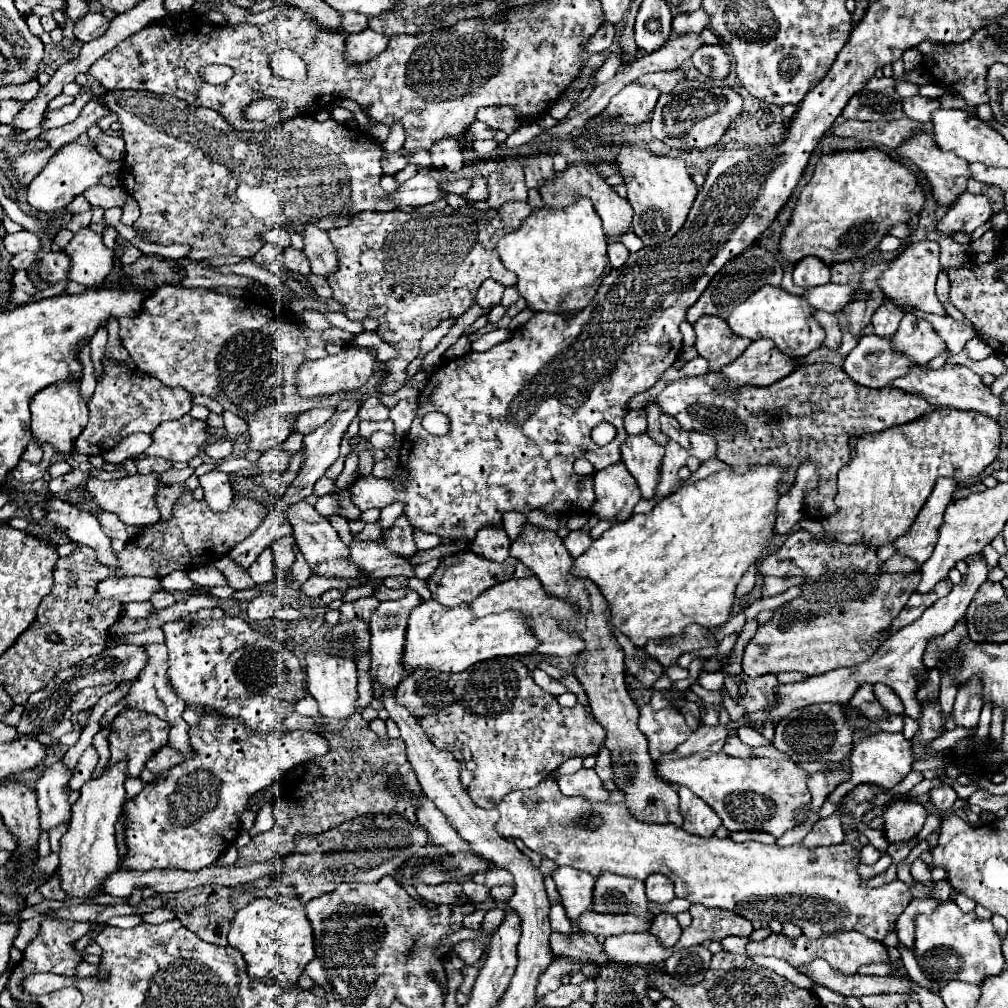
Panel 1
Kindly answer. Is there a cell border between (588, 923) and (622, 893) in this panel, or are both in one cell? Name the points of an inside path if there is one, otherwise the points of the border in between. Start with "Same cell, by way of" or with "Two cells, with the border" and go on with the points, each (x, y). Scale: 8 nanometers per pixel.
Two cells, with the border (593, 911), (597, 913), (617, 915), (633, 914), (637, 917), (645, 918), (651, 921)

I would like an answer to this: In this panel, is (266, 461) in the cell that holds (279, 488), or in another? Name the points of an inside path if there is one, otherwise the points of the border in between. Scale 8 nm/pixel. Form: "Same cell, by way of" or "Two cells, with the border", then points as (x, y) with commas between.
Two cells, with the border (258, 473), (284, 473), (288, 469), (290, 460), (293, 458), (293, 455), (295, 455), (295, 453)

